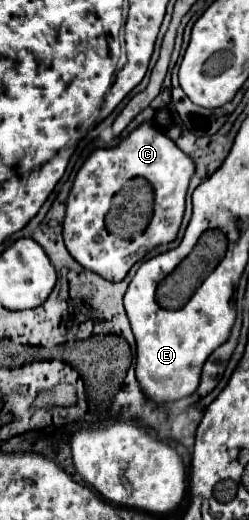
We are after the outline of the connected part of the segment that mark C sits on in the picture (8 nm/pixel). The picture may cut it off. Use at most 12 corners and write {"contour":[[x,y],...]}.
{"contour":[[142,123],[96,149],[66,201],[64,243],[114,283],[104,217],[126,179],[154,187],[148,251],[172,243],[196,171],[164,131]]}

